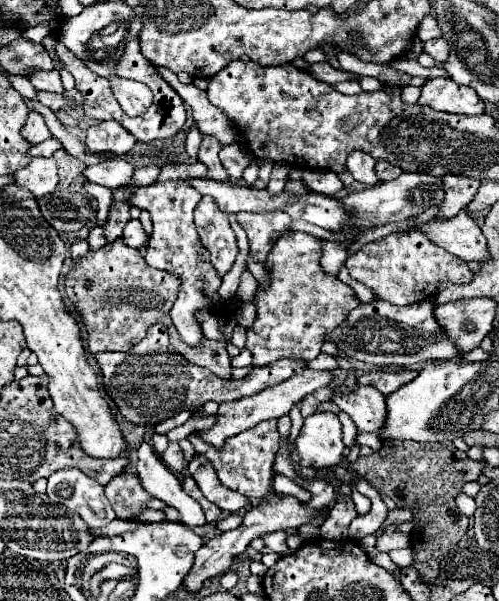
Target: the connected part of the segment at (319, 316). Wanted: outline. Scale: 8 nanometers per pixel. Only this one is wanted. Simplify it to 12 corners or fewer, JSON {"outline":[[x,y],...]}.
{"outline":[[283,235],[263,267],[247,349],[255,367],[313,361],[359,305],[319,265],[319,239]]}

